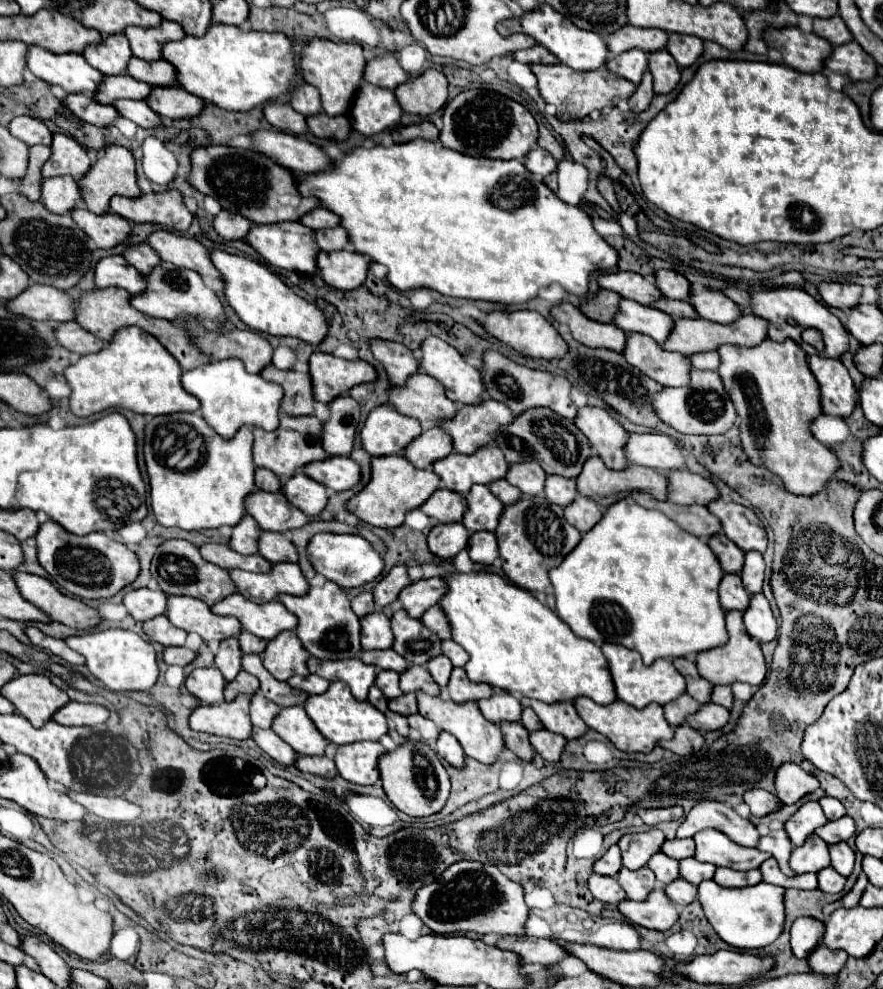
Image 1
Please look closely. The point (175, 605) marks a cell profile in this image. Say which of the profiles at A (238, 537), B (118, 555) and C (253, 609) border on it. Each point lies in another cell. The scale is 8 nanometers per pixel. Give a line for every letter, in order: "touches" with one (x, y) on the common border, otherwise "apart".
A: apart
B: apart
C: touches (227, 615)

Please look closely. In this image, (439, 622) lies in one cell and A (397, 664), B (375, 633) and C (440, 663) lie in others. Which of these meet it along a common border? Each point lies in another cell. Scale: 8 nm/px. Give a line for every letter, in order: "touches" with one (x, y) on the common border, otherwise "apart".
A: apart
B: apart
C: apart

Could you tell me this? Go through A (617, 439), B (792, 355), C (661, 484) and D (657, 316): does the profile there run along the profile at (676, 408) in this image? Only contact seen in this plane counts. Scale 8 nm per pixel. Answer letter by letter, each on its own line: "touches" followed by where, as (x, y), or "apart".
A: apart
B: touches (728, 396)
C: apart
D: apart

